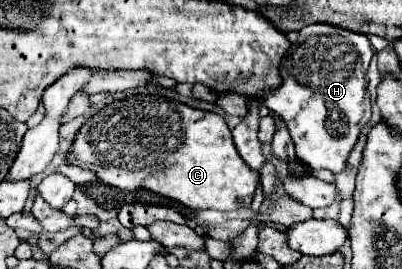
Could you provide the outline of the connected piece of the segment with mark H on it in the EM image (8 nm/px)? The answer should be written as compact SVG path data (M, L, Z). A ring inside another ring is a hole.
M312 23L300 29L298 41L282 57L280 75L284 81L276 91L266 93L266 97L262 97L262 103L286 121L292 141L296 145L296 157L302 163L306 163L310 169L314 171L328 169L332 173L340 173L346 169L350 151L354 149L360 129L364 125L366 99L368 99L366 71L370 59L372 59L372 49L364 33L354 33L326 23Z

